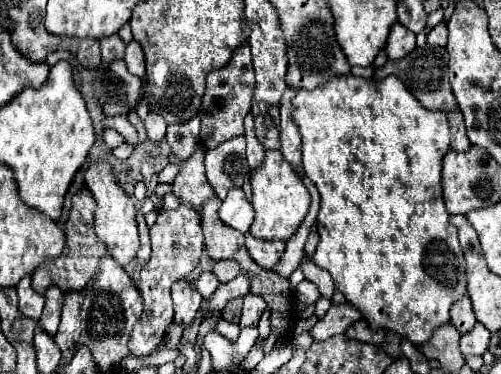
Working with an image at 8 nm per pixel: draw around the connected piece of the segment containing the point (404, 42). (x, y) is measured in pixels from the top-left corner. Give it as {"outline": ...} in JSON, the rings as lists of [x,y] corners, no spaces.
{"outline":[[[394,24],[392,32],[388,36],[388,44],[386,44],[388,60],[404,58],[414,48],[416,48],[416,34],[410,32],[410,30],[406,30],[402,24]]]}

